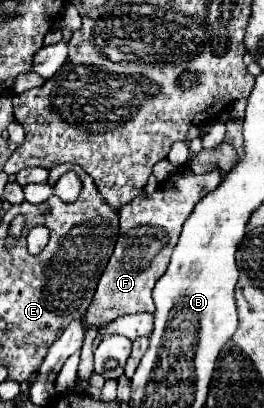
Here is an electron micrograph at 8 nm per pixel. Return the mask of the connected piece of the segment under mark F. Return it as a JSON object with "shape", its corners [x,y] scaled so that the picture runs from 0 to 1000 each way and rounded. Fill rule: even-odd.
{"shape":[[[689,412],[636,441],[606,446],[606,456],[568,485],[500,490],[492,500],[455,510],[455,578],[432,623],[371,691],[356,735],[318,775],[326,804],[348,794],[379,799],[402,784],[432,784],[470,770],[583,770],[576,706],[636,657],[652,613],[689,569],[689,549],[735,515],[735,500],[780,471],[795,471],[795,461],[818,461],[833,441],[841,422],[826,412],[773,426],[735,426],[720,412]]]}

